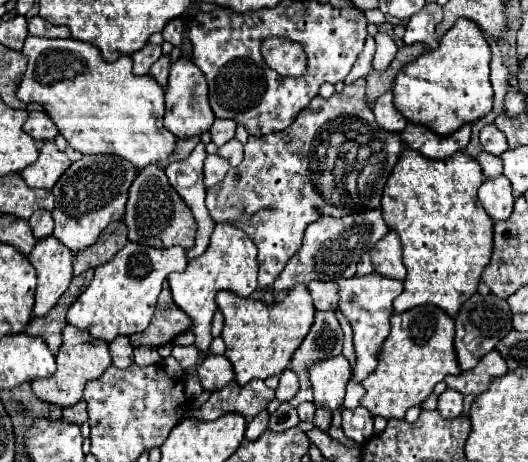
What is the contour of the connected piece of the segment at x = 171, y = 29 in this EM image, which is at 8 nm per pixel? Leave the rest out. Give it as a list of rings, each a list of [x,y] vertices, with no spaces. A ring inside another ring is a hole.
[[[174,18],[172,22],[168,22],[168,24],[164,26],[162,36],[164,36],[164,40],[166,40],[166,42],[170,42],[172,46],[180,46],[180,40],[182,40],[182,30],[184,30],[182,20],[180,20],[180,18]]]

